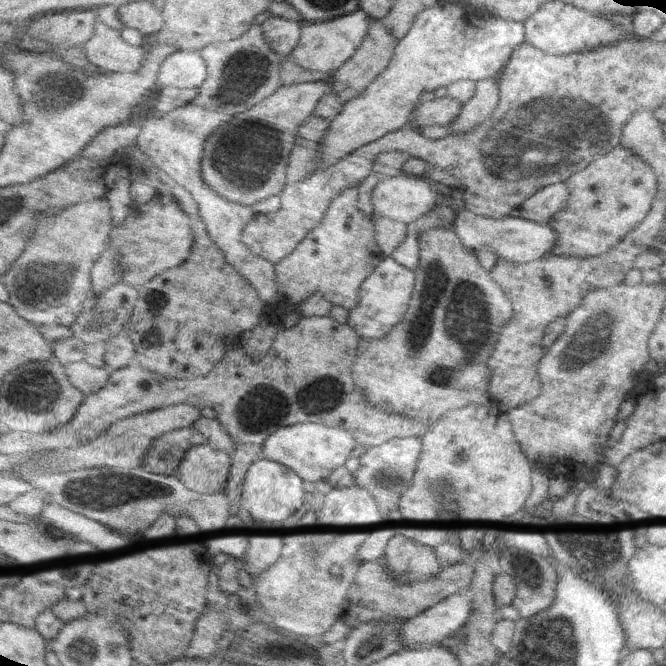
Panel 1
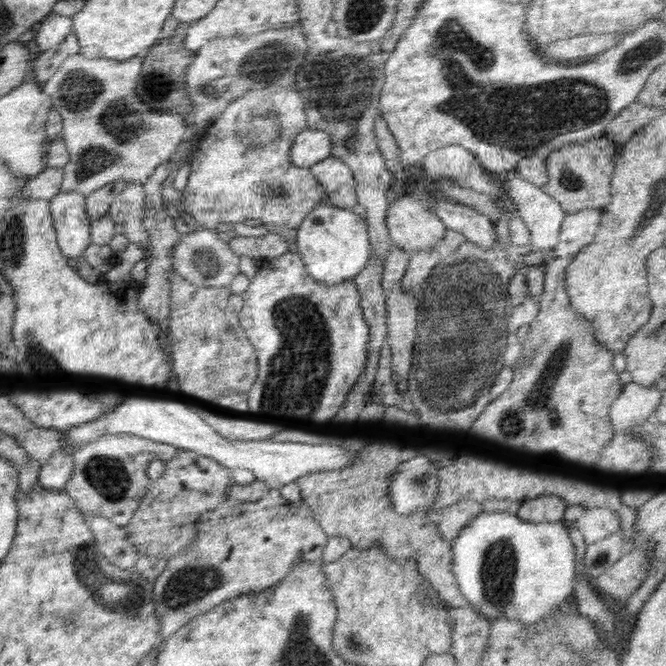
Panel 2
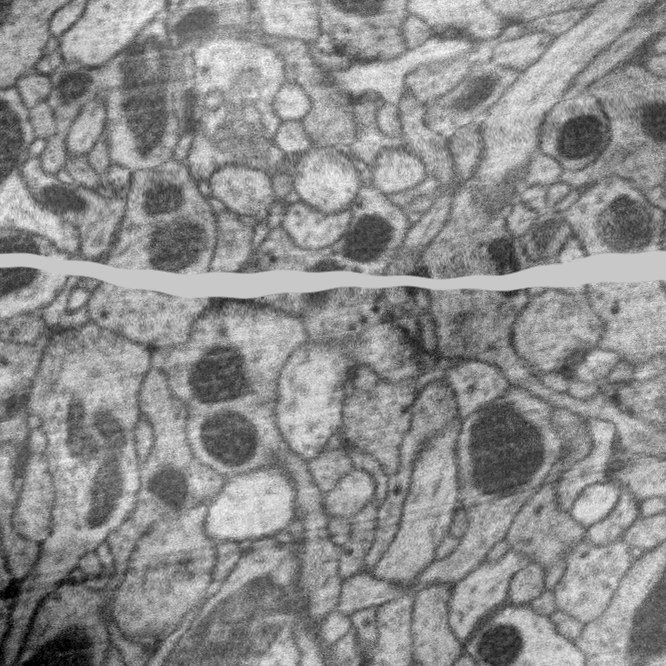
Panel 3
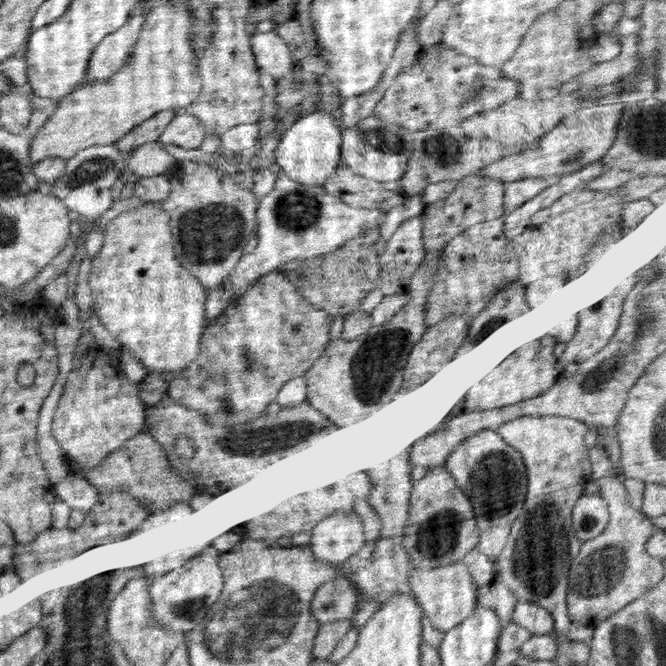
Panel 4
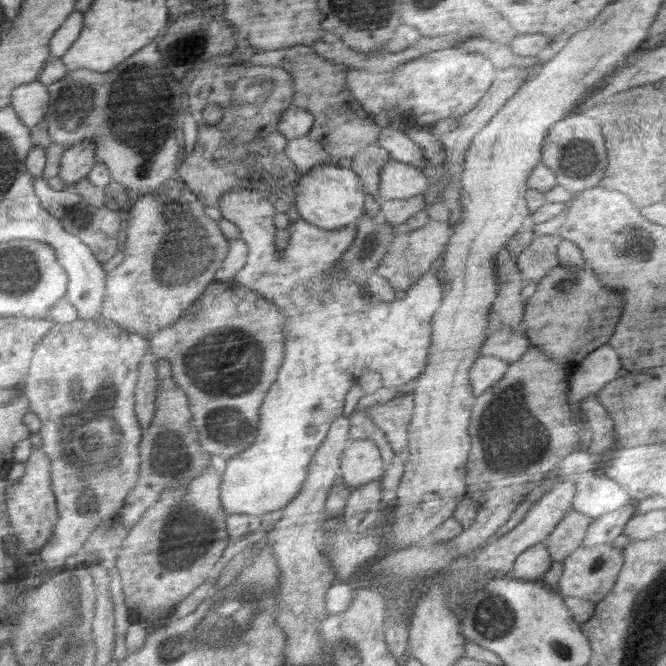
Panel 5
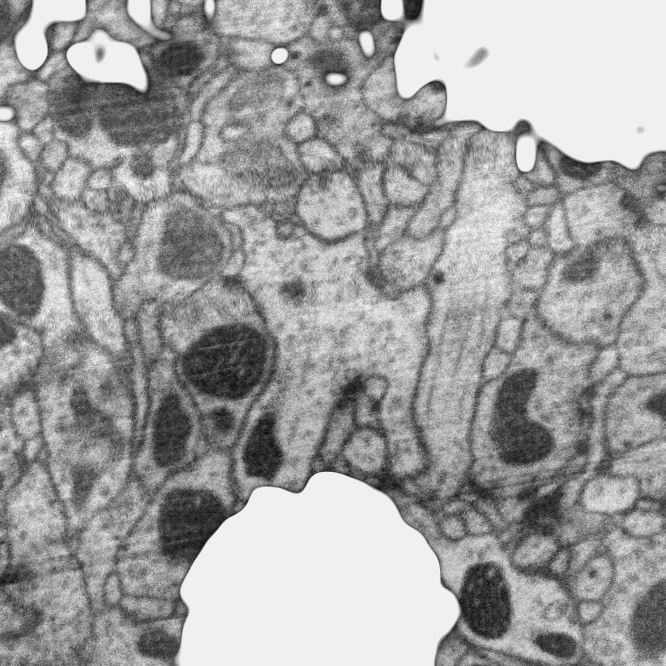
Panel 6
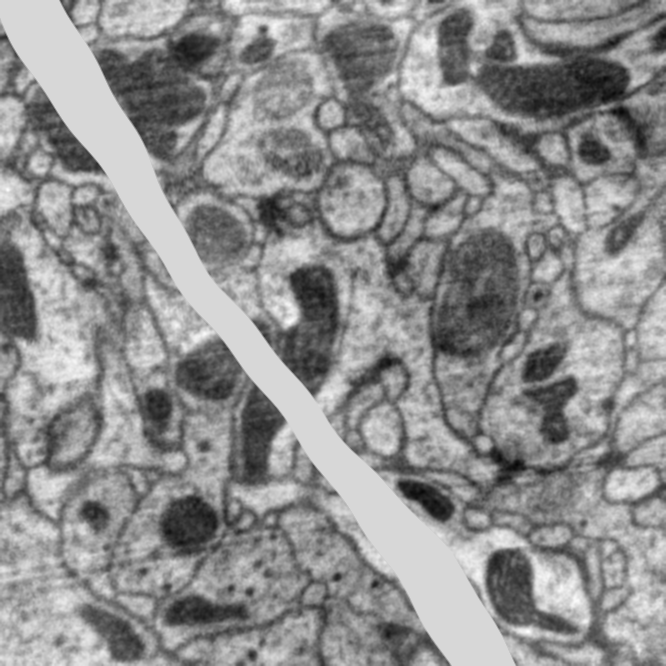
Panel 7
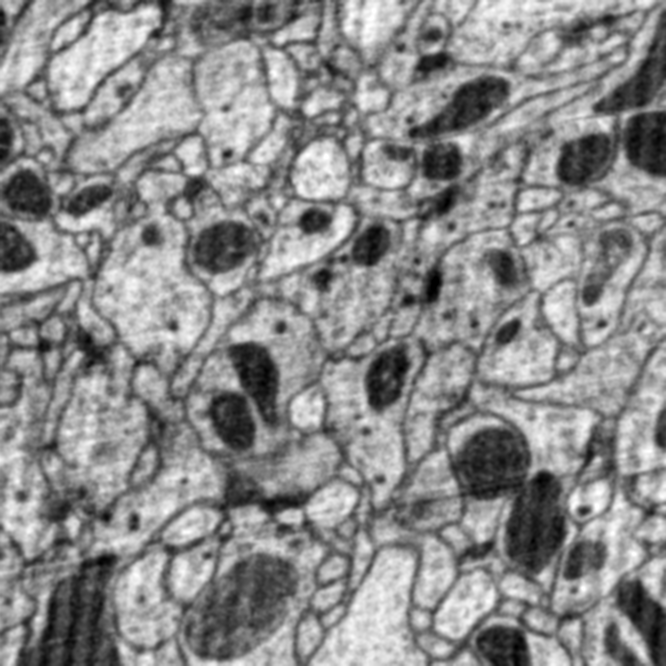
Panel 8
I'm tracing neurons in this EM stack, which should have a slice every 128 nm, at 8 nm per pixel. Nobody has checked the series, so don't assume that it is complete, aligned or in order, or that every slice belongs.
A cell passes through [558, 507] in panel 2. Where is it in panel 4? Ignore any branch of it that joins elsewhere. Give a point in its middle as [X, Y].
[532, 617]

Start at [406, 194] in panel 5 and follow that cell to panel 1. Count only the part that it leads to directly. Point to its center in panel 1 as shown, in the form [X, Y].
[205, 468]

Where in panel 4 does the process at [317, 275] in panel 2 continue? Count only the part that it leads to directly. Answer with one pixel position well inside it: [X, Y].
[310, 152]

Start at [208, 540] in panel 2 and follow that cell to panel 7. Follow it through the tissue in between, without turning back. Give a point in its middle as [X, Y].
[218, 600]

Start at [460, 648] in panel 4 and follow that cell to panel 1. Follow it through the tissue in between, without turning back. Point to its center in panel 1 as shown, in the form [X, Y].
[325, 46]

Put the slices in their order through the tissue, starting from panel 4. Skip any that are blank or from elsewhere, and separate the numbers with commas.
4, 8, 1, 3, 5, 6, 7, 2

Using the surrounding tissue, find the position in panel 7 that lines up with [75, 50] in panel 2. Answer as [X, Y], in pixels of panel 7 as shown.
[102, 24]

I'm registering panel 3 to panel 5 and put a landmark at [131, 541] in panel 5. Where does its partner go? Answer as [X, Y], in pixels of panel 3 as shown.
[131, 556]

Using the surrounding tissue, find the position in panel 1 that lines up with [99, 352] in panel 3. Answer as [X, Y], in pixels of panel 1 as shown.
[545, 448]

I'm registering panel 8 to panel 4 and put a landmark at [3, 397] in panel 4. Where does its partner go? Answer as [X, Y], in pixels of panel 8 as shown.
[15, 419]

